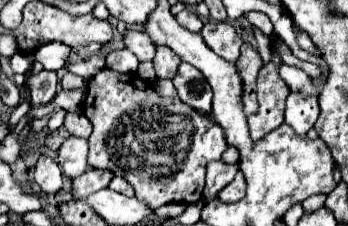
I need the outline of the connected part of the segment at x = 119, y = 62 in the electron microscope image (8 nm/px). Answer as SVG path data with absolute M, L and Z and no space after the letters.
M114 50L106 56L106 66L116 70L116 72L136 72L140 60L136 56L132 56L130 50Z

